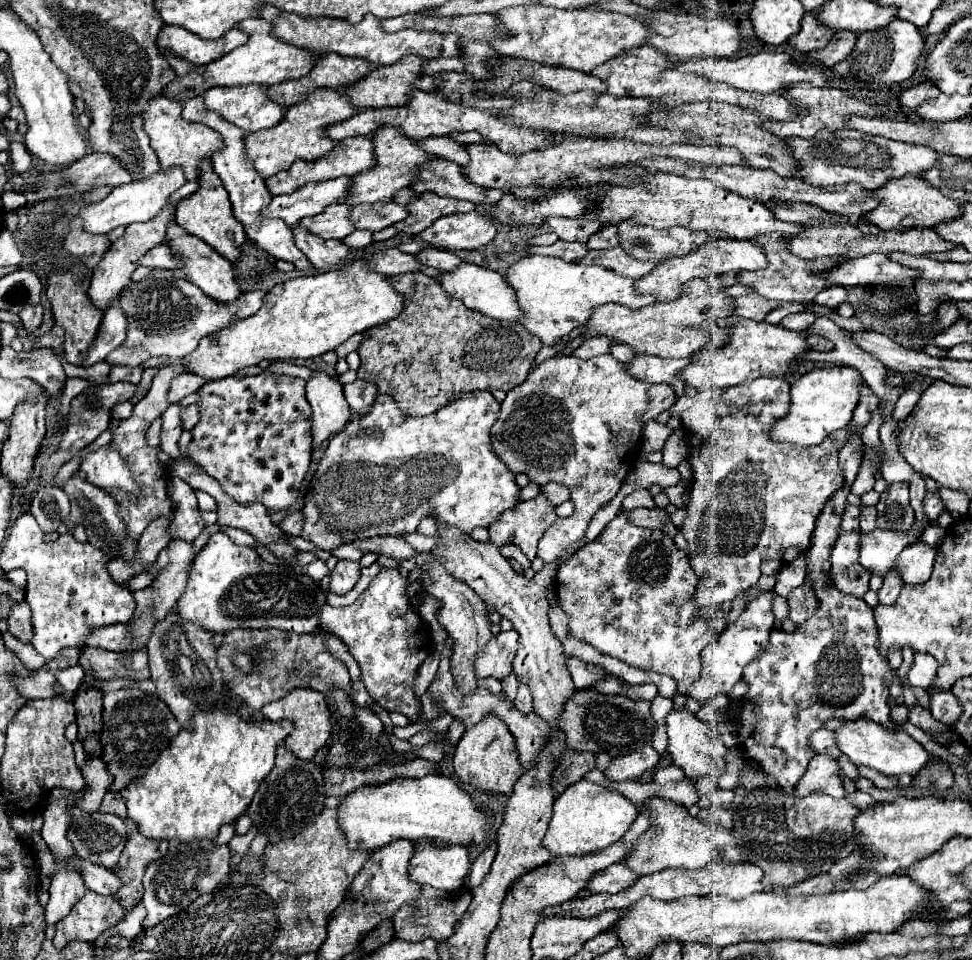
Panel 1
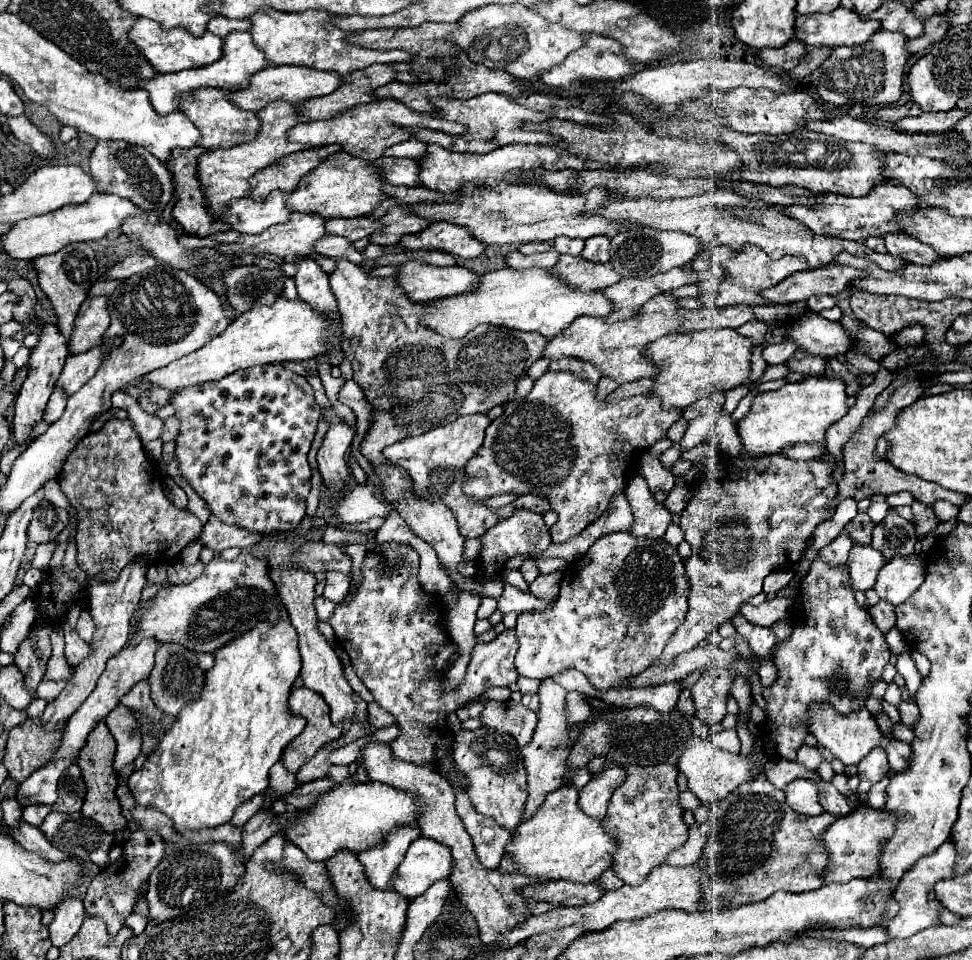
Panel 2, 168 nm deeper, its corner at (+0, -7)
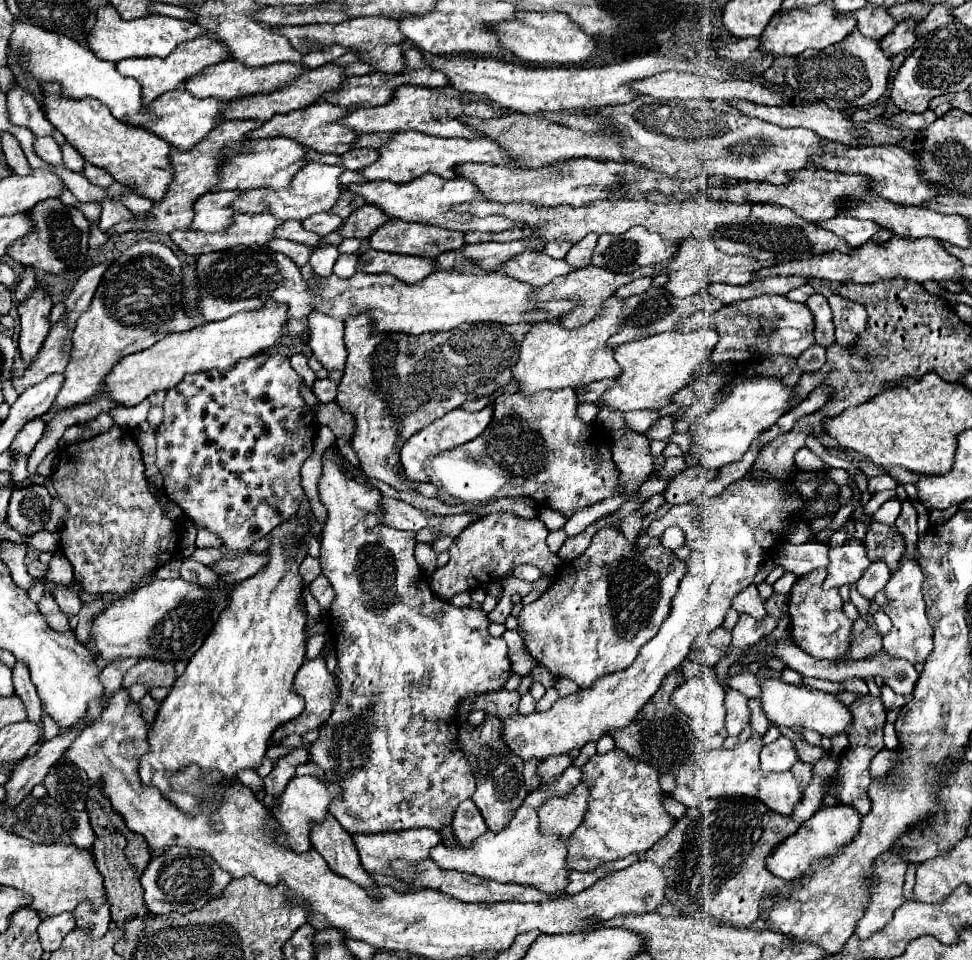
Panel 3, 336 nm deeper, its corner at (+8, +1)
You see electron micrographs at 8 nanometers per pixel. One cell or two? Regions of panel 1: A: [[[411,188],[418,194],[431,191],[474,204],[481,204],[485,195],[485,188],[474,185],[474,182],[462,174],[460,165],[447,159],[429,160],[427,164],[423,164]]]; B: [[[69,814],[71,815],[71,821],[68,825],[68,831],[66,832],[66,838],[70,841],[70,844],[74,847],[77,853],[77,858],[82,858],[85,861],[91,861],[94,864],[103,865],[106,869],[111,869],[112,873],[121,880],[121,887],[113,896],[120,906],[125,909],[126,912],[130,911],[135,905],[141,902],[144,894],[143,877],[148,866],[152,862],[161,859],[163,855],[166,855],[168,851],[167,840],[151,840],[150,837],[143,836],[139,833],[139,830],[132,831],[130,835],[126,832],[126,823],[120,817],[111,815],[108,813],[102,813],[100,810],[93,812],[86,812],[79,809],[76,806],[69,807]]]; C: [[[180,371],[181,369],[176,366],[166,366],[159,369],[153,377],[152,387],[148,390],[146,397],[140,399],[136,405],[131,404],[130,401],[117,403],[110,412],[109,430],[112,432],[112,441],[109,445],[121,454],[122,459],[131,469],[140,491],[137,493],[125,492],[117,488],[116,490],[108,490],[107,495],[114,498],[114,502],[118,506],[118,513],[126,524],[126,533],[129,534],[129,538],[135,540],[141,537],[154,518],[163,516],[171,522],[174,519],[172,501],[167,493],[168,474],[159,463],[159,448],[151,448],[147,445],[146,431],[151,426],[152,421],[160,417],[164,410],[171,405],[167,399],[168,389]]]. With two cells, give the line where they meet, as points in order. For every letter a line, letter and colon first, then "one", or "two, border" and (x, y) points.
A: one
B: two, border (129, 835), (124, 841), (117, 862), (110, 868)
C: two, border (133, 405), (130, 414), (126, 418), (111, 418)

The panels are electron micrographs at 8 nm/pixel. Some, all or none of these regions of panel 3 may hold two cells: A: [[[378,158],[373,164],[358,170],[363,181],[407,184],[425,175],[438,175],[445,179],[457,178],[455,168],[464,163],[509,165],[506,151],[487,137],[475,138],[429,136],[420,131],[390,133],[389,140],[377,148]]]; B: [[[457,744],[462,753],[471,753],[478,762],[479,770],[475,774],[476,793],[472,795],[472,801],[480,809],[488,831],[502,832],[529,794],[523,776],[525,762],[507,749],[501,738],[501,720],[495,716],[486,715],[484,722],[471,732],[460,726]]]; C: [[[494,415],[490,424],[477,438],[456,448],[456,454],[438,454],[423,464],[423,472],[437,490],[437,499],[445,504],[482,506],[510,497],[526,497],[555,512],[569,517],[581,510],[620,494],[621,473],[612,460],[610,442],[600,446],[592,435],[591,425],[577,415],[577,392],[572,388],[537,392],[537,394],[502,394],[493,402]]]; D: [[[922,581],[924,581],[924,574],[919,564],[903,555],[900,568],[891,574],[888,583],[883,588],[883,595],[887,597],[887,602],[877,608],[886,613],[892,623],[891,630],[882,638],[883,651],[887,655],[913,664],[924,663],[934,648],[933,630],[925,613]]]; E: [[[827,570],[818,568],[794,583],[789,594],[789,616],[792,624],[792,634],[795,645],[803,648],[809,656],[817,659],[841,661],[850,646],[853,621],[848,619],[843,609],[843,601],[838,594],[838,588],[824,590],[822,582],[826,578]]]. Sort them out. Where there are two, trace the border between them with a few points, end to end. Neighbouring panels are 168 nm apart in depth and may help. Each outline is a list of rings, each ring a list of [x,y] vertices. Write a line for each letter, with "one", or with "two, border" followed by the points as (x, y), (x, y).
A: one
B: one
C: one
D: one
E: one

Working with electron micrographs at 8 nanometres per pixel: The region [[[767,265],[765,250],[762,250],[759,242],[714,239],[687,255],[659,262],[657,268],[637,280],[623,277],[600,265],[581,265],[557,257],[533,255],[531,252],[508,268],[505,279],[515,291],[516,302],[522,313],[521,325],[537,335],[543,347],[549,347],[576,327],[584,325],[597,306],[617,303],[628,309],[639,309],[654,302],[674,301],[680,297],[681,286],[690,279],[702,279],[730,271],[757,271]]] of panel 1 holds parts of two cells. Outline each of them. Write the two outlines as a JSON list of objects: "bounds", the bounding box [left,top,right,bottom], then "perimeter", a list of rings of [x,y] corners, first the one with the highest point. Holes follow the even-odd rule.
[{"bounds":[634,239,768,302],"perimeter":[[[714,239],[695,249],[687,255],[676,256],[659,262],[657,268],[652,269],[649,274],[634,280],[634,292],[637,294],[653,295],[656,302],[674,301],[681,294],[681,286],[690,279],[702,279],[708,275],[721,275],[725,273],[757,271],[768,265],[765,250],[762,250],[759,242],[736,239]]]},{"bounds":[505,255,653,347],"perimeter":[[[533,255],[516,261],[508,268],[505,279],[516,294],[521,309],[521,325],[537,335],[543,347],[553,346],[576,327],[584,325],[593,309],[606,303],[617,303],[628,309],[653,305],[653,295],[634,292],[634,280],[600,265],[581,265],[557,257]]]}]

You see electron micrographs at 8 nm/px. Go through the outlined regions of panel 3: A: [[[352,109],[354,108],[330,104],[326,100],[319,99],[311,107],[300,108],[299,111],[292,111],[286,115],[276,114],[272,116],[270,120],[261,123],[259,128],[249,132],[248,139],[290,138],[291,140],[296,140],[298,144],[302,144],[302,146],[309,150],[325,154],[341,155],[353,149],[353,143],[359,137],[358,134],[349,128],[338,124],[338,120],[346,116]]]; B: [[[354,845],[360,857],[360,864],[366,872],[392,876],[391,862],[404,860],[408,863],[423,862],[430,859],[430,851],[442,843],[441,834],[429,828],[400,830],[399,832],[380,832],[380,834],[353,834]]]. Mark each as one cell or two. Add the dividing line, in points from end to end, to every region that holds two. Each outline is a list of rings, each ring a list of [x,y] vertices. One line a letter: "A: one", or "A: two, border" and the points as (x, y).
A: one
B: one

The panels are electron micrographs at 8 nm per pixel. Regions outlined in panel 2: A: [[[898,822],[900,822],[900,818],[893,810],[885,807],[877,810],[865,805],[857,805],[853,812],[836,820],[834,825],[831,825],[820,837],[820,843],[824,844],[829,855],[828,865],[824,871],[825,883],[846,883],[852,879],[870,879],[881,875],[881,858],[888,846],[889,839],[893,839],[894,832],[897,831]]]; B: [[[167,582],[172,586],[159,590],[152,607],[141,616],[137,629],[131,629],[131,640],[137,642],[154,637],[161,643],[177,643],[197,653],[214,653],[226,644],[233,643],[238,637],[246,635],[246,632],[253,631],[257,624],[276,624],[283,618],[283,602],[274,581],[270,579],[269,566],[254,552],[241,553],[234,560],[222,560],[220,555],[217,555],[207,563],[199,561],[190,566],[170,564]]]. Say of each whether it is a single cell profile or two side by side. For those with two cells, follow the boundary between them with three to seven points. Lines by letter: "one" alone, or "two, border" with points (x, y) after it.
A: one
B: two, border (205, 563), (199, 574), (189, 582), (172, 585)

